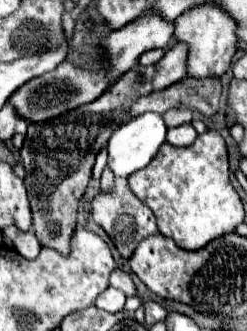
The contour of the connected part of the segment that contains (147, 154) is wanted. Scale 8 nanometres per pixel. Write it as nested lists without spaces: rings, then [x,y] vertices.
[[[143,113],[121,125],[107,143],[107,167],[113,171],[115,177],[129,177],[131,173],[147,167],[157,153],[157,149],[165,141],[167,127],[163,123],[163,117],[157,113]]]

